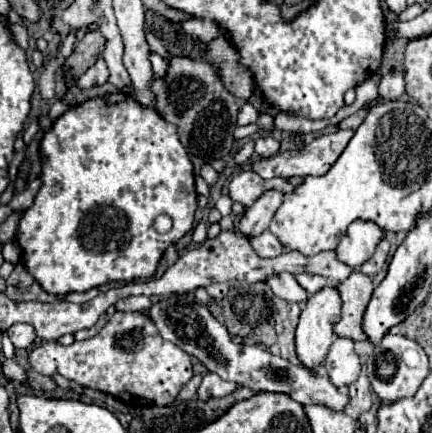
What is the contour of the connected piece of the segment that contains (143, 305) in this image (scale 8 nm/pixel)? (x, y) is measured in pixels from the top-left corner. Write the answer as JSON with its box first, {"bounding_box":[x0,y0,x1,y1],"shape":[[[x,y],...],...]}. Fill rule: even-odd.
{"bounding_box":[115,295,151,311],"shape":[[[137,295],[137,297],[127,297],[127,299],[119,299],[115,303],[117,311],[147,311],[151,307],[151,299],[145,295]]]}

